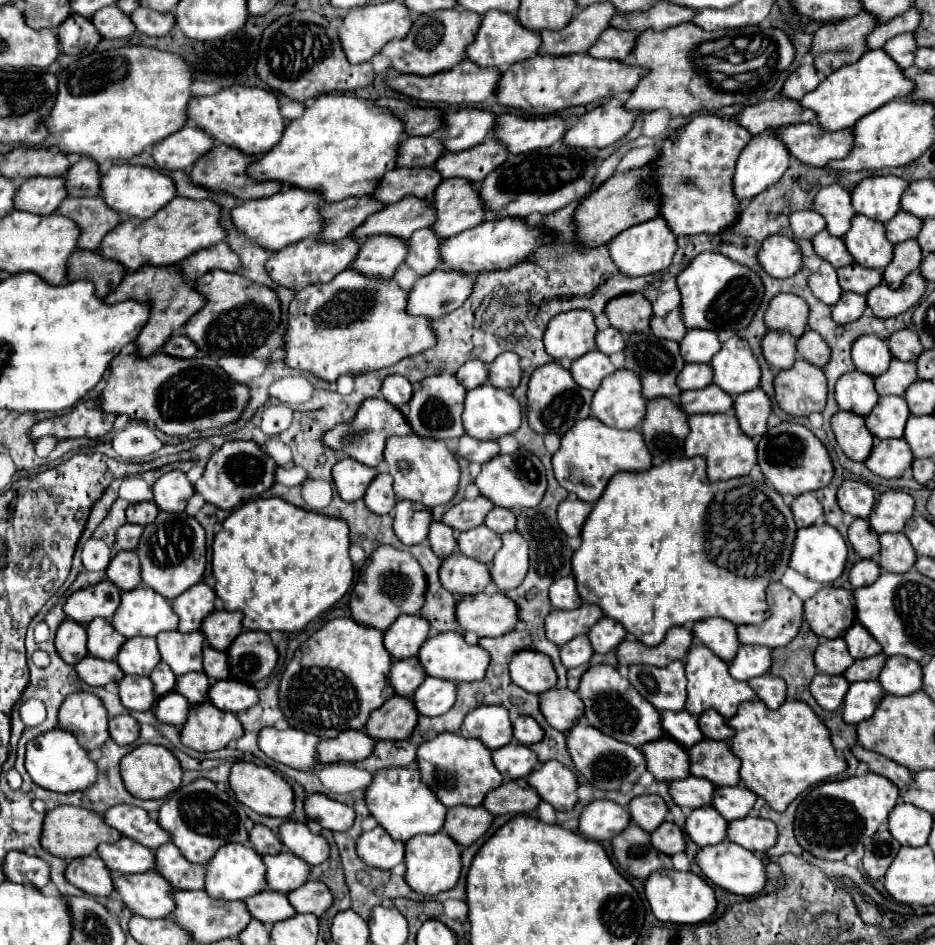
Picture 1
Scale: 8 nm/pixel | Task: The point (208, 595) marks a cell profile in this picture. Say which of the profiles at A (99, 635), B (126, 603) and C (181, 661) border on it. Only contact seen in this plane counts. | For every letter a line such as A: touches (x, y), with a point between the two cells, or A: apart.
A: apart
B: touches (176, 614)
C: touches (186, 632)

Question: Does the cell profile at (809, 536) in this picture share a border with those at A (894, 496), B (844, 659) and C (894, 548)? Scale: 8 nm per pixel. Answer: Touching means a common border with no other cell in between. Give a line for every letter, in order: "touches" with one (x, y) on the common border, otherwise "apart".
A: apart
B: apart
C: apart

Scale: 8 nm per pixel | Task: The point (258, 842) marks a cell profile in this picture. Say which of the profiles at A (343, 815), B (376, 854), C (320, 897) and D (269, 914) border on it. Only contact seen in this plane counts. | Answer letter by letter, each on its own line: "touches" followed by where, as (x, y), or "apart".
A: apart
B: apart
C: apart
D: apart

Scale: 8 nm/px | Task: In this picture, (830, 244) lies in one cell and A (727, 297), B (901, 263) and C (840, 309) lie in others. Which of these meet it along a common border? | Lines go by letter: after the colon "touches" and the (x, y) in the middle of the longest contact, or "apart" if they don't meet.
A: apart
B: apart
C: apart

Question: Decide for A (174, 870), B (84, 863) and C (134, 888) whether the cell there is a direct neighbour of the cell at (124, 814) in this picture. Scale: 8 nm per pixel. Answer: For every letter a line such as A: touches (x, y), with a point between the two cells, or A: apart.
A: touches (162, 845)
B: apart
C: apart

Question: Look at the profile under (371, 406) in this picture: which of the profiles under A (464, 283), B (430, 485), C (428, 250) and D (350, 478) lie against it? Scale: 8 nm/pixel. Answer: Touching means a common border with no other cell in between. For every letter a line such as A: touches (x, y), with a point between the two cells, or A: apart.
A: apart
B: touches (385, 444)
C: apart
D: touches (359, 462)

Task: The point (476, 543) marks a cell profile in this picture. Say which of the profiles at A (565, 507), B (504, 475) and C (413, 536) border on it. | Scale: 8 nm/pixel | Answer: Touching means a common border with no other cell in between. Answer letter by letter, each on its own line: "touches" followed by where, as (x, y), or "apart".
A: apart
B: apart
C: apart

